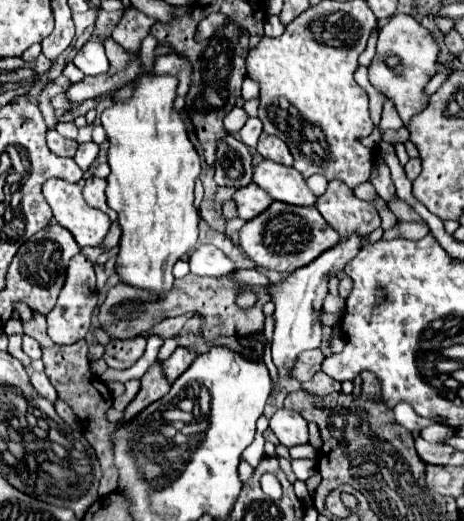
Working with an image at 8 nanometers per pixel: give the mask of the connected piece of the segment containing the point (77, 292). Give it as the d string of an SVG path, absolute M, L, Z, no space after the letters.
M80 252L76 254L66 270L66 286L62 288L56 306L52 308L48 318L48 336L56 344L74 344L76 340L82 340L86 332L90 330L90 316L96 306L96 276L94 276L94 264Z

